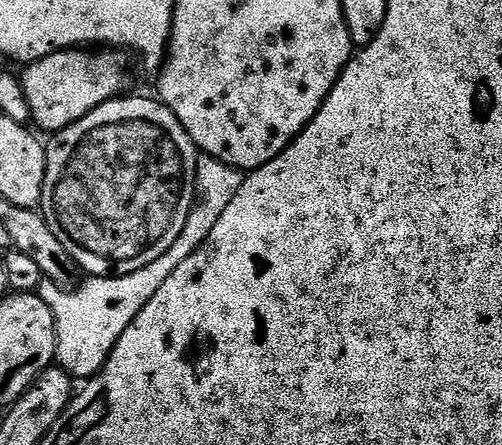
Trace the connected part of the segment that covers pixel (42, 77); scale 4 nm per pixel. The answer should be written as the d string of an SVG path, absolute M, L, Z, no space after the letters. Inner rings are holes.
M84 47L63 49L40 61L33 61L22 73L26 99L32 108L32 121L48 129L49 134L73 125L102 103L121 96L124 89L124 65L116 51L89 51Z

